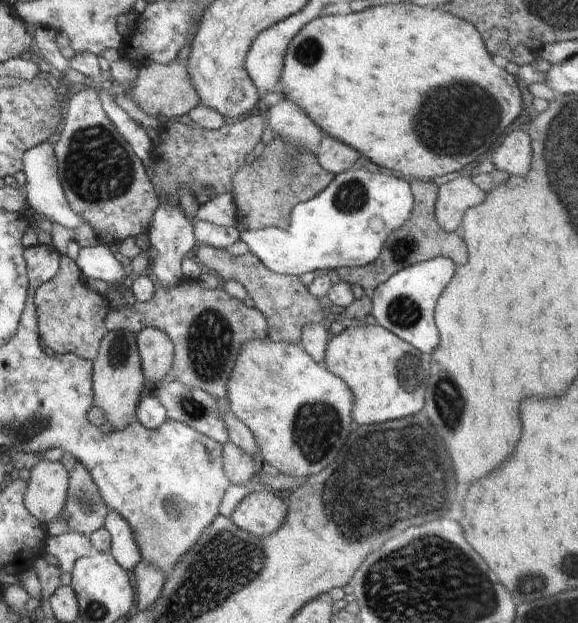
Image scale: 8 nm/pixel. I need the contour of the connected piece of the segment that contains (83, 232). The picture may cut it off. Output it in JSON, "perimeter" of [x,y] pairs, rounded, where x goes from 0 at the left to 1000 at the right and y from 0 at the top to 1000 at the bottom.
{"perimeter":[[[81,226],[71,228],[66,234],[47,241],[38,257],[40,274],[47,284],[47,294],[42,302],[47,308],[48,334],[61,337],[64,343],[71,343],[74,350],[81,350],[88,358],[95,356],[104,363],[112,363],[112,366],[133,372],[133,376],[130,376],[130,387],[138,396],[173,393],[168,379],[164,379],[161,369],[157,369],[157,363],[147,360],[147,353],[144,353],[140,347],[126,343],[123,334],[118,331],[111,302],[106,300],[102,291],[99,257],[95,254],[92,233]]]}

